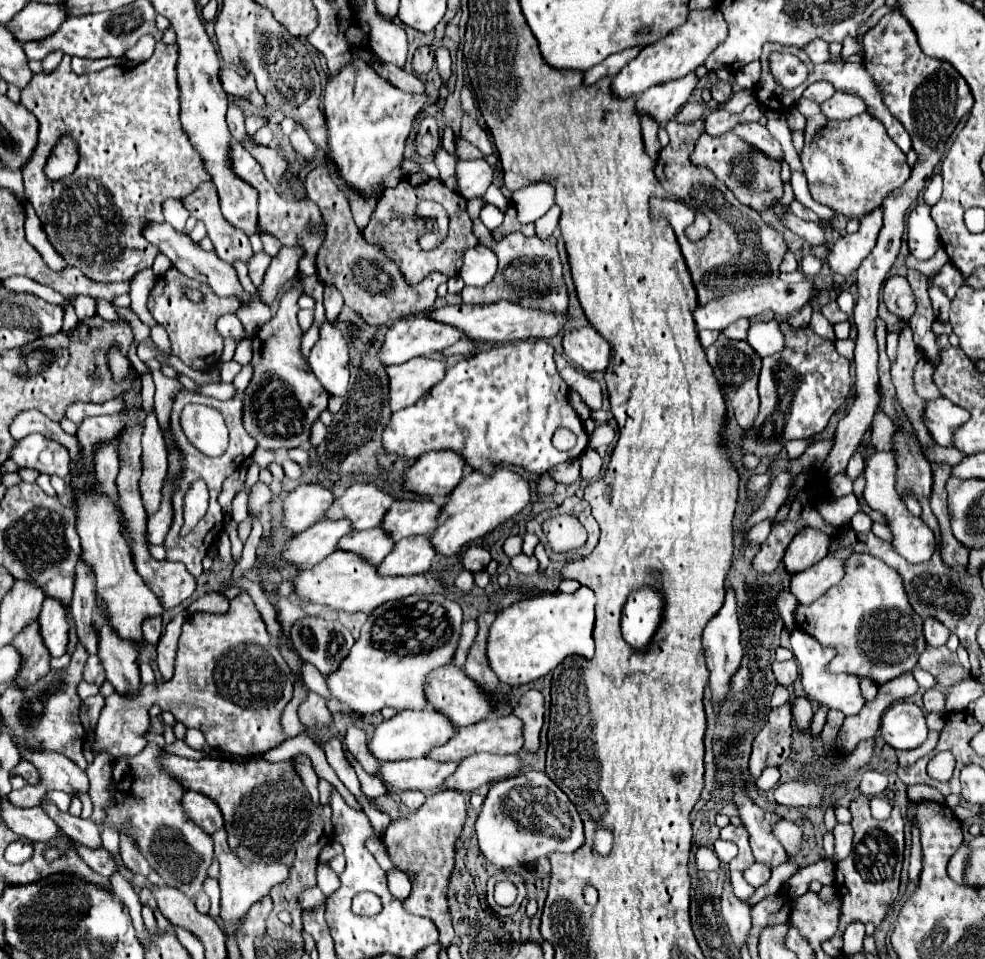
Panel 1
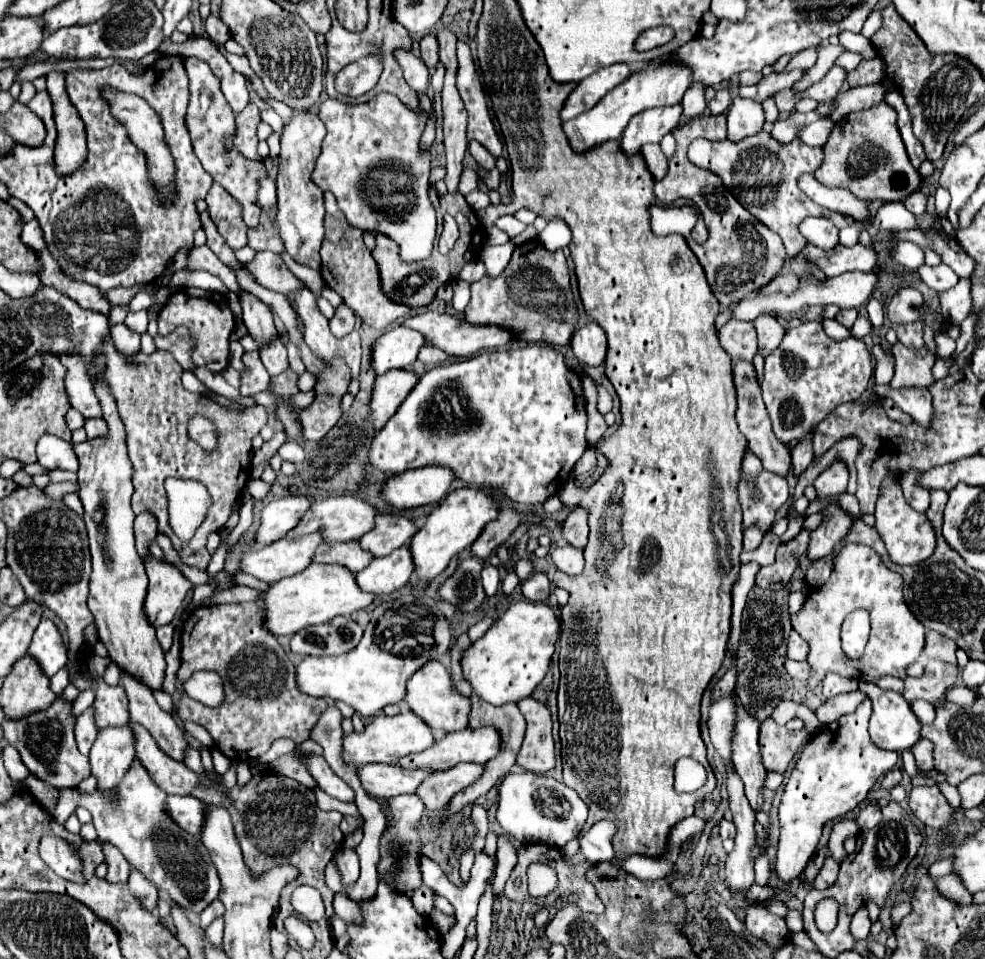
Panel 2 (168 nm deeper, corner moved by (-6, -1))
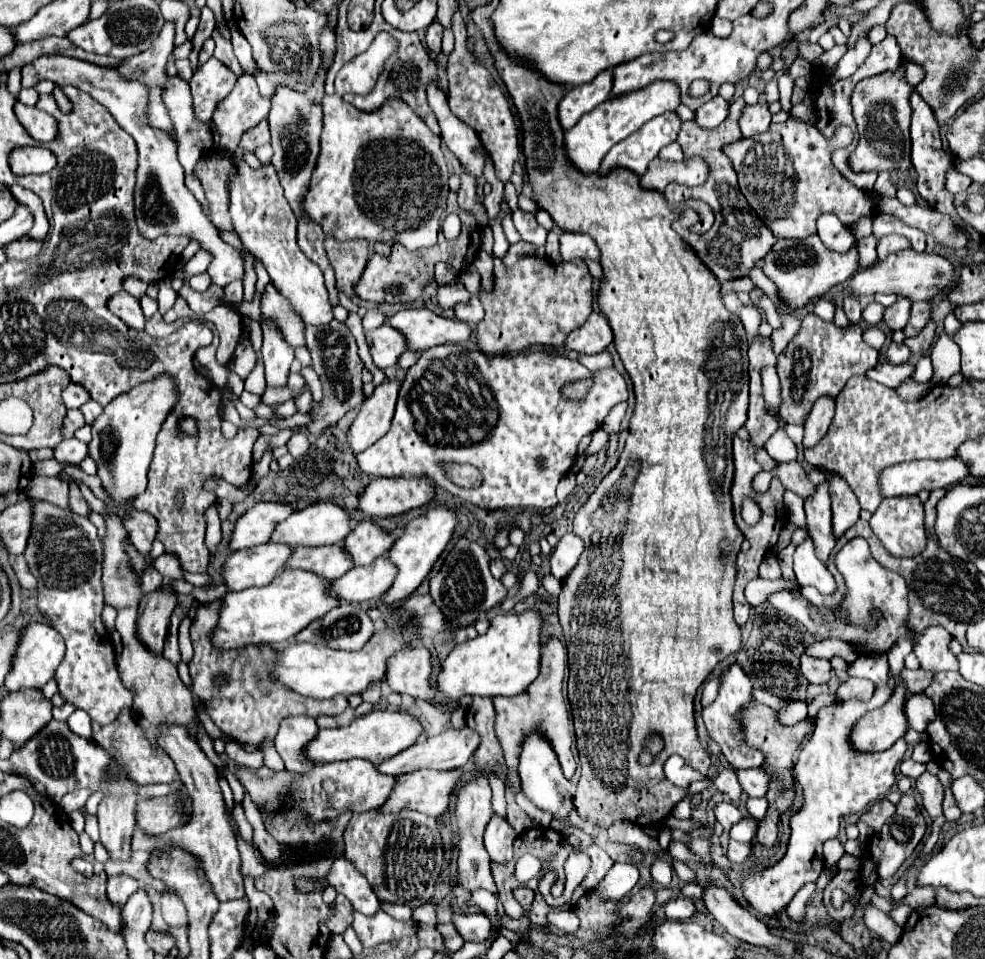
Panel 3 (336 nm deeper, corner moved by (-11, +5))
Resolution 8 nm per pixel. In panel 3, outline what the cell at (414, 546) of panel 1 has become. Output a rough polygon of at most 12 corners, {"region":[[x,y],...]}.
{"region":[[387,555],[331,583],[349,603],[379,599],[395,581]]}

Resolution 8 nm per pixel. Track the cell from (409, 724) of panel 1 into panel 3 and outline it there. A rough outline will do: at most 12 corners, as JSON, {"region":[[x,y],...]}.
{"region":[[373,709],[319,729],[315,763],[359,757],[379,765],[415,745],[421,721]]}

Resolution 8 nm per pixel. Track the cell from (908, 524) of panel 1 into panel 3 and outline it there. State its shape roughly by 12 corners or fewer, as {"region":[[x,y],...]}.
{"region":[[915,497],[881,501],[869,525],[891,555],[927,547]]}

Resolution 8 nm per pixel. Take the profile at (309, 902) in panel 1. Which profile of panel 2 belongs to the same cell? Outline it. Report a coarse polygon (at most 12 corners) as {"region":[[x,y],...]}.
{"region":[[338,893],[336,915],[346,923],[362,923],[360,903]]}

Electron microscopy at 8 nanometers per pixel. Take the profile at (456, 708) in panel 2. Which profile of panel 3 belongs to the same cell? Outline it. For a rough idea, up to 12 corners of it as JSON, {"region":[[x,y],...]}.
{"region":[[423,645],[387,661],[385,683],[435,703],[431,653]]}

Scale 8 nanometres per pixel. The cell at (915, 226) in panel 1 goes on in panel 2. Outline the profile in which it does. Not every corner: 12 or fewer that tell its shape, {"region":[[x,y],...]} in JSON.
{"region":[[900,243],[890,257],[908,269],[924,263],[916,243]]}

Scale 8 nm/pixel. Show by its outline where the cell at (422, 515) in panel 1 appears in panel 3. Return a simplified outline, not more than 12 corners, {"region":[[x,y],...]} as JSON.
{"region":[[365,519],[343,541],[353,563],[369,565],[395,537]]}

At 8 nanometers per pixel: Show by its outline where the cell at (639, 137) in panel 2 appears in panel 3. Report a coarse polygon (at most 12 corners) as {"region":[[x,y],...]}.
{"region":[[677,113],[653,117],[613,145],[599,171],[645,173],[659,149],[675,141]]}

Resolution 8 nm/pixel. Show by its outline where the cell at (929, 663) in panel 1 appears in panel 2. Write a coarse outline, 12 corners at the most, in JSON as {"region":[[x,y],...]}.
{"region":[[932,665],[924,675],[904,679],[908,701],[940,703],[954,685],[958,669]]}

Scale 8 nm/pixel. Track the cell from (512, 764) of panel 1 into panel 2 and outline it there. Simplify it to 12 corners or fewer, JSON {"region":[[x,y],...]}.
{"region":[[460,763],[432,773],[416,795],[440,811],[478,779],[484,765]]}

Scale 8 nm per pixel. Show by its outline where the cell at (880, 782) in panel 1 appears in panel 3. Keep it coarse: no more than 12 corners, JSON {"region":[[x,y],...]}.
{"region":[[913,759],[901,761],[901,773],[909,779],[917,779],[925,773],[923,763]]}

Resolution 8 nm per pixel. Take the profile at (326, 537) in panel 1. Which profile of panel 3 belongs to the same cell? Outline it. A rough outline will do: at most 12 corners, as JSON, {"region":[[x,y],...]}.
{"region":[[263,543],[223,565],[231,591],[269,585],[293,547]]}

